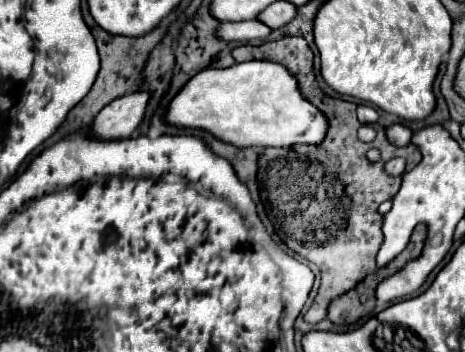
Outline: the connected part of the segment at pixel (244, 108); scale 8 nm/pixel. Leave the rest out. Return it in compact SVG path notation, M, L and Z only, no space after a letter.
M246 61L228 69L204 69L172 99L166 121L178 127L206 129L236 147L320 145L328 131L326 115L302 97L292 73L274 61Z

